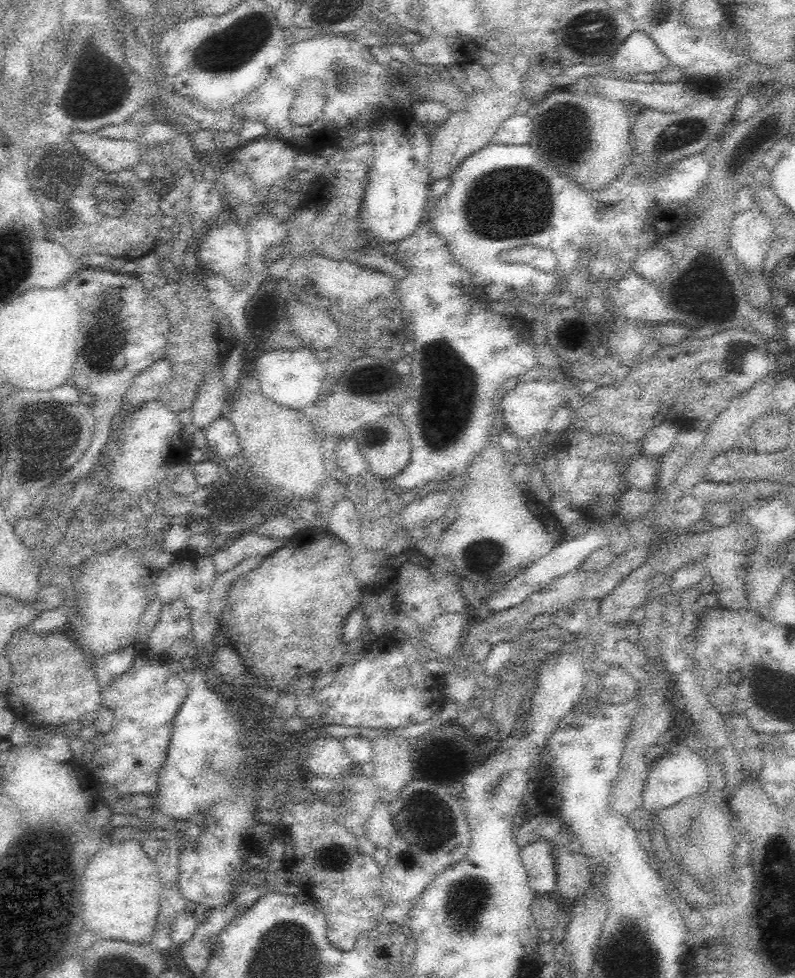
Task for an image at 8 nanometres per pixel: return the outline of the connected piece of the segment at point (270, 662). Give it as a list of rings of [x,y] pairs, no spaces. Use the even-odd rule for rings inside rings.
[[[308,527],[292,536],[288,546],[277,548],[262,564],[241,576],[232,584],[222,611],[220,632],[232,638],[232,646],[241,656],[242,664],[252,677],[268,684],[269,689],[281,690],[296,678],[308,676],[332,658],[334,648],[342,641],[342,631],[354,600],[360,594],[359,580],[351,569],[351,548],[326,528]]]

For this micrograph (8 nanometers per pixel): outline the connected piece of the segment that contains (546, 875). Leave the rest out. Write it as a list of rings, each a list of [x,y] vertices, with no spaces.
[[[538,840],[520,849],[530,888],[538,895],[554,890],[556,873],[552,843]]]

